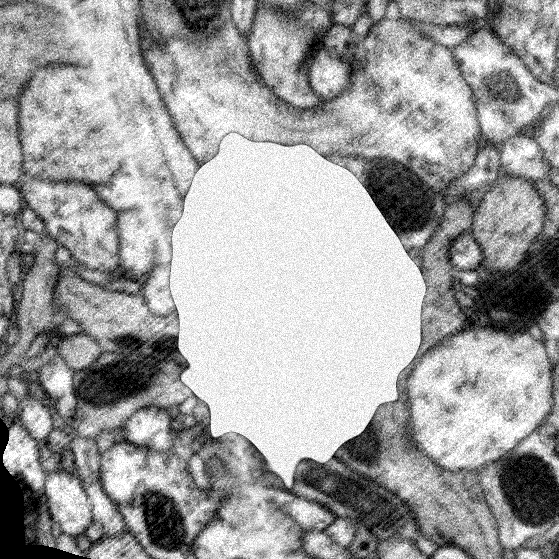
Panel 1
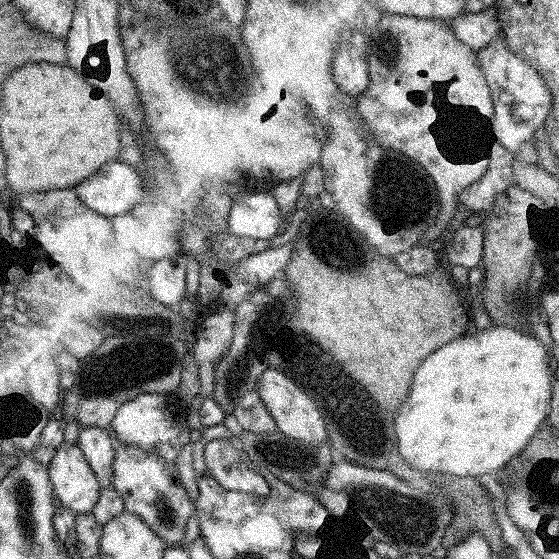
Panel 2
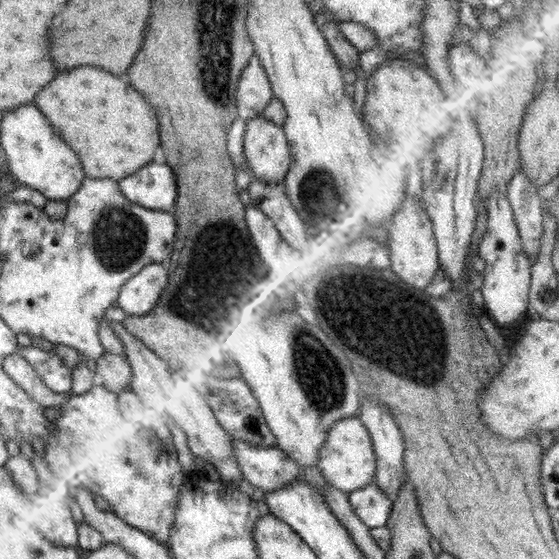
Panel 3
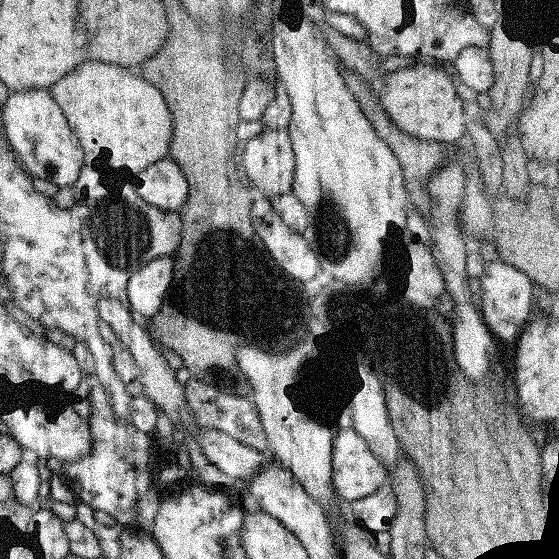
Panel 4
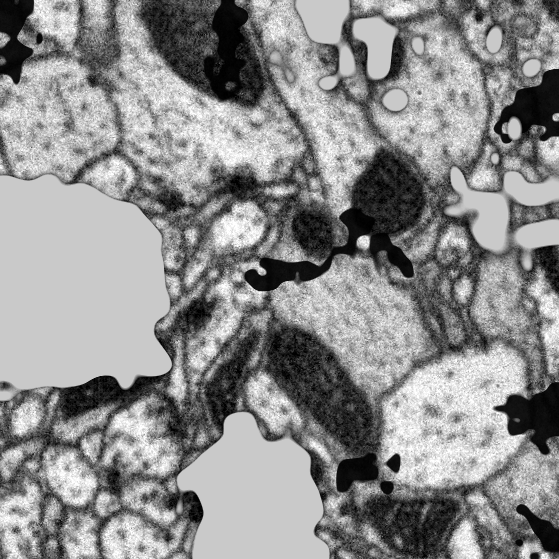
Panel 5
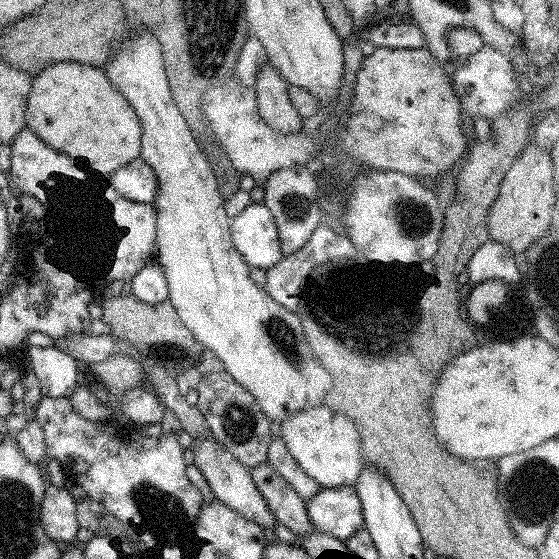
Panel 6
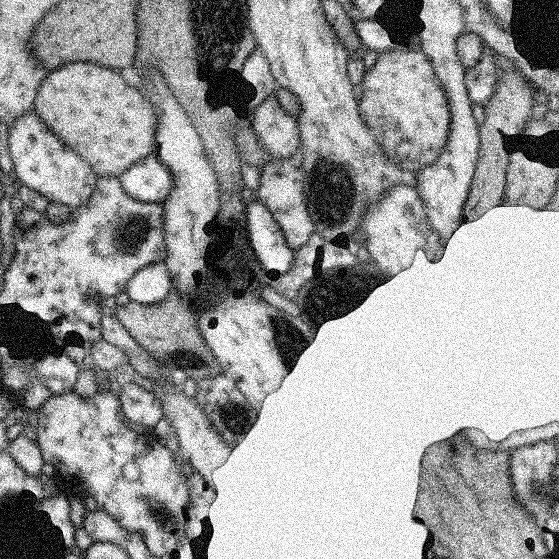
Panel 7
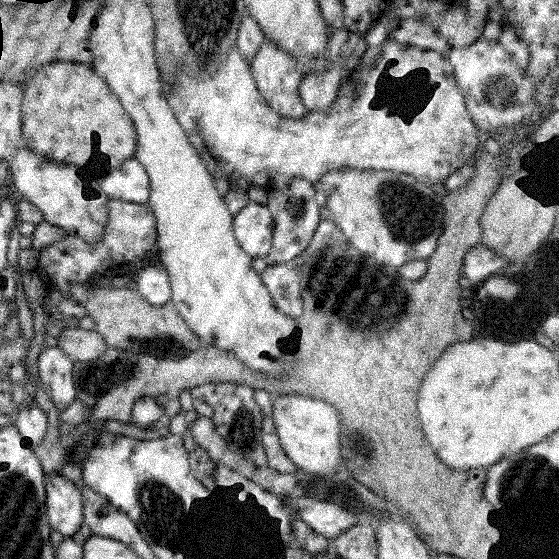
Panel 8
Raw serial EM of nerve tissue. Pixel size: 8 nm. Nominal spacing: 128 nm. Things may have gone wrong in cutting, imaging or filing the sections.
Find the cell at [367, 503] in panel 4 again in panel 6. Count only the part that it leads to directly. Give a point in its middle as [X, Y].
[337, 511]

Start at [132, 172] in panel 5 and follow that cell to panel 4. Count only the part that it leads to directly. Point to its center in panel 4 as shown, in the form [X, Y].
[162, 184]

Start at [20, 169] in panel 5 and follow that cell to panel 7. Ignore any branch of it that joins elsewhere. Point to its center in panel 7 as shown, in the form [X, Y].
[90, 108]

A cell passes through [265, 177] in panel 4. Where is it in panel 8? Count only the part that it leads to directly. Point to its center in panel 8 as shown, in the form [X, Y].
[277, 75]

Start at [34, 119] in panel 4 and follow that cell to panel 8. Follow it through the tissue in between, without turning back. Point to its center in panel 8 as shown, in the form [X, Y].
[71, 199]

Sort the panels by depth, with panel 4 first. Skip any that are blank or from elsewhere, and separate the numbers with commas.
4, 3, 7, 6, 8, 1, 2, 5

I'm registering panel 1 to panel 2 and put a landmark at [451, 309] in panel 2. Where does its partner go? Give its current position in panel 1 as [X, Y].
[440, 310]

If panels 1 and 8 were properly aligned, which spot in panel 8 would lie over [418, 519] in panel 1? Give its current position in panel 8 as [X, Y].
[421, 525]

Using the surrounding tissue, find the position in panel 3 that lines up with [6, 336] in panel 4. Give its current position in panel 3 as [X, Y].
[0, 341]

